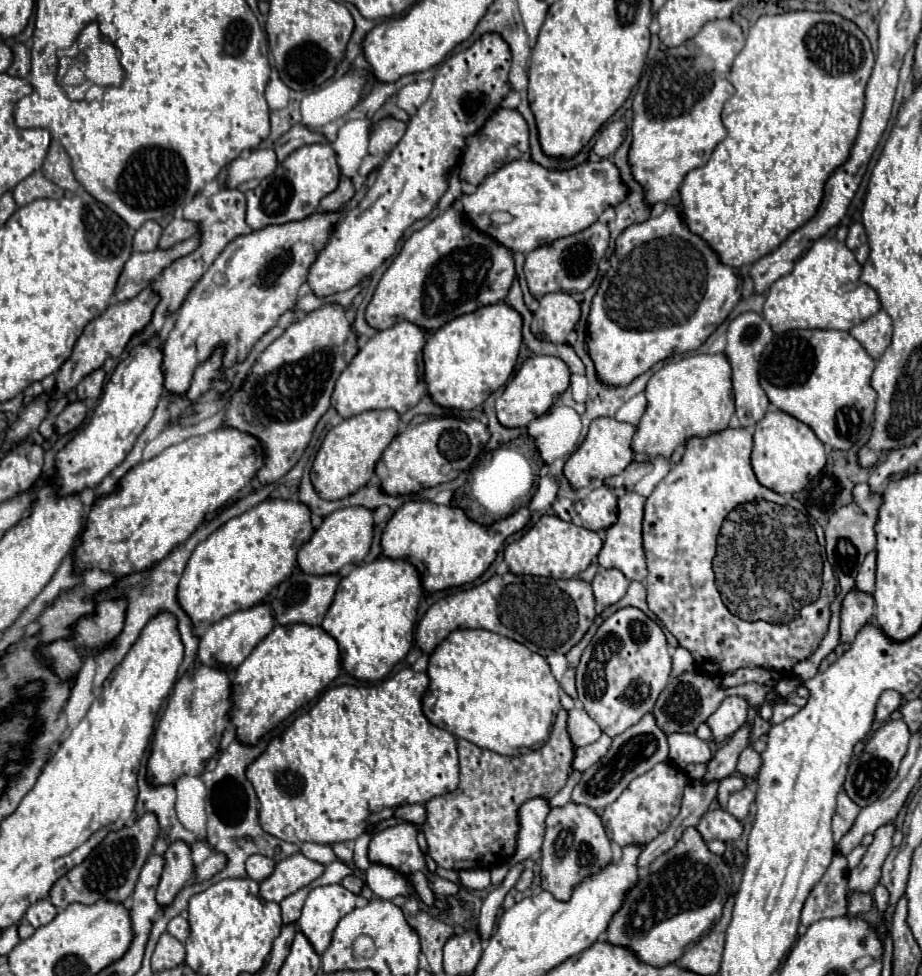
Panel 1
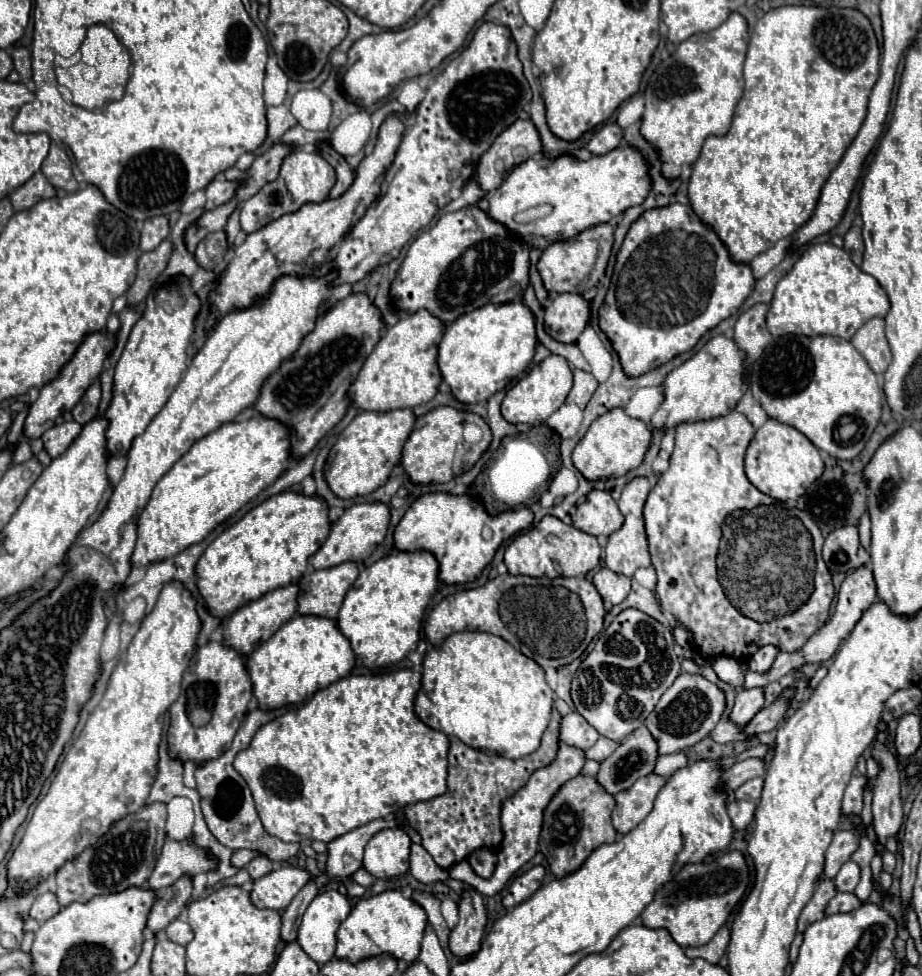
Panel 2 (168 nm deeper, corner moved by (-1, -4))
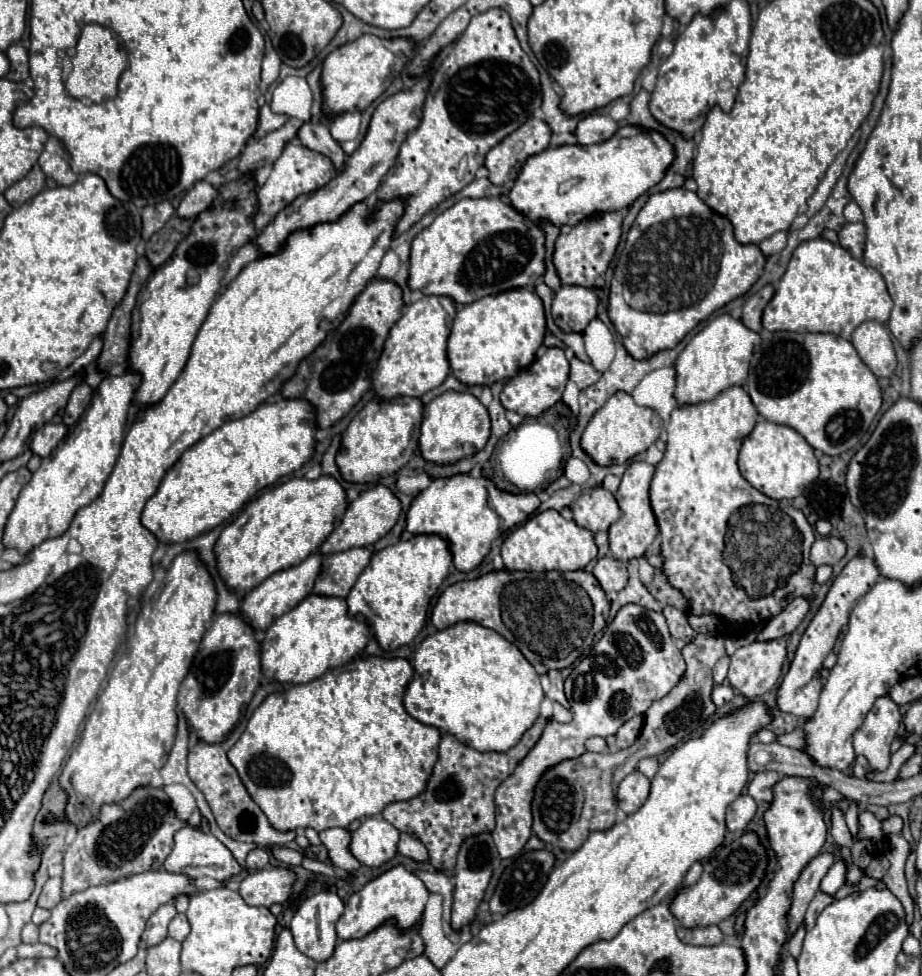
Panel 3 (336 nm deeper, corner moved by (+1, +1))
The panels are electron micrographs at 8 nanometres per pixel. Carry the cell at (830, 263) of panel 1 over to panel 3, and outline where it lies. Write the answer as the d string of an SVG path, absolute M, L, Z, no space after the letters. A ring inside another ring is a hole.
M817 237L811 241L803 241L789 261L785 275L779 281L779 293L775 289L773 299L767 303L763 311L763 327L767 331L797 331L797 333L835 333L843 339L851 339L851 333L863 321L875 319L886 324L889 319L893 301L887 293L885 281L881 273L873 267L863 265L861 261L853 259L847 249L839 243L831 243L825 237Z

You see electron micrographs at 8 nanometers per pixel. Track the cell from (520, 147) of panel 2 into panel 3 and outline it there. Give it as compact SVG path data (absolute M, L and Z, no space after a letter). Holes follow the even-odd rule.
M527 119L517 131L507 135L501 143L489 149L485 167L489 169L489 181L493 185L507 185L517 177L519 167L527 157L547 149L551 141L551 129L541 119Z

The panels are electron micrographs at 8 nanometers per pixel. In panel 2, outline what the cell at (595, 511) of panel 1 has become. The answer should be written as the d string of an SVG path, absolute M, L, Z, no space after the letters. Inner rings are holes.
M591 490L573 514L573 526L593 536L609 536L621 524L623 514L607 490Z

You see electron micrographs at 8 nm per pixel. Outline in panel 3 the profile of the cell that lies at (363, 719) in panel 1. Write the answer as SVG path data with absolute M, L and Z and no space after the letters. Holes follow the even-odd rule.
M367 657L367 659L353 659L343 667L331 669L325 675L321 675L319 679L313 679L309 683L303 685L293 685L289 687L285 693L277 693L277 695L269 695L251 715L245 733L241 735L241 739L229 749L227 757L233 763L233 767L239 771L239 777L245 785L245 789L249 791L251 799L261 807L261 811L265 813L265 817L269 819L269 823L277 829L277 831L295 831L297 828L315 829L315 831L325 831L331 827L349 827L349 823L353 823L355 819L365 819L371 815L377 815L383 811L385 805L393 803L393 801L407 801L411 797L417 797L421 793L425 793L425 785L433 773L433 765L437 763L437 749L439 749L439 741L441 741L441 733L437 727L425 725L417 719L413 719L405 707L403 707L403 695L407 685L413 679L413 667L407 659L383 659L383 657Z

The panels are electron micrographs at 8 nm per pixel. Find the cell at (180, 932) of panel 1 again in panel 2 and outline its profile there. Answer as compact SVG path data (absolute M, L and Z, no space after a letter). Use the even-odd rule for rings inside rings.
M177 918L177 920L173 920L173 922L167 926L165 936L167 936L171 942L177 942L177 944L185 946L185 944L189 944L189 942L193 940L193 930L191 930L191 926L189 926L185 920Z

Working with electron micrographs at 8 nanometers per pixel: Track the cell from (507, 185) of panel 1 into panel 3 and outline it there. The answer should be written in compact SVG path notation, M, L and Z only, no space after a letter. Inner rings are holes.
M631 125L621 127L609 141L597 145L551 147L527 157L509 191L511 207L531 221L545 219L557 227L573 227L597 213L619 211L631 205L661 181L673 157L673 147L665 137ZM571 179L577 179L577 183L567 193L559 195L559 185Z

